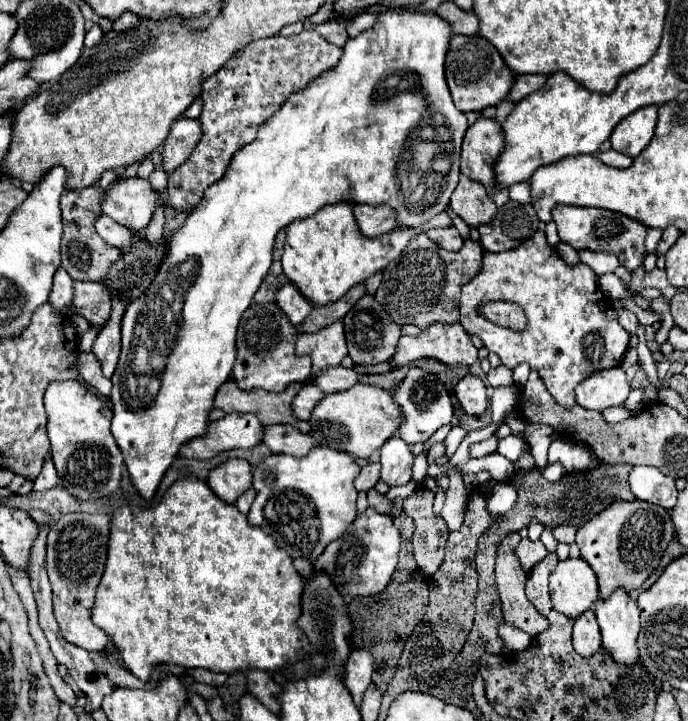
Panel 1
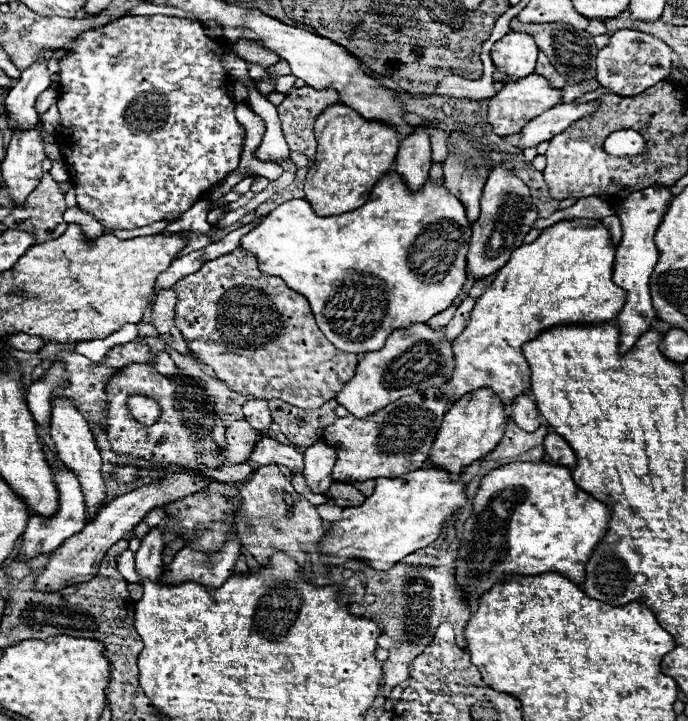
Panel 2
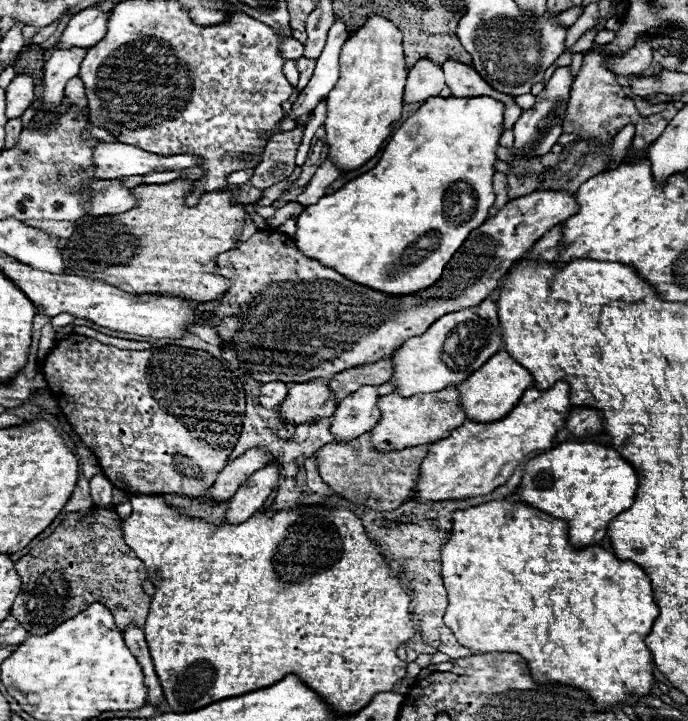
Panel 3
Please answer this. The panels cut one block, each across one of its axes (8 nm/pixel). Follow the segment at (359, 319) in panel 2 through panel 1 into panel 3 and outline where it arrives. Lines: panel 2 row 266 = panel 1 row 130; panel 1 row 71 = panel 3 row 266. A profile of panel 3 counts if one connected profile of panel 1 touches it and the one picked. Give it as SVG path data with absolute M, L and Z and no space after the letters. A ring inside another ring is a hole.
M432 96L428 98L390 138L390 142L386 144L380 162L366 174L346 182L340 190L336 190L330 196L320 198L316 204L306 206L304 212L296 218L298 222L298 230L294 234L294 242L298 246L298 250L304 256L316 258L320 260L324 266L334 268L336 272L340 272L342 276L346 276L348 280L354 280L362 286L368 288L376 288L380 292L388 292L388 294L408 294L408 292L418 292L424 290L428 286L432 286L440 276L444 266L450 262L450 258L458 252L460 244L468 238L468 232L472 232L472 228L478 228L480 224L484 224L484 220L488 218L488 210L494 204L494 192L492 192L492 176L494 176L494 162L496 158L496 148L498 148L498 140L500 134L504 132L502 126L502 114L504 114L504 104L500 100L494 100L490 96L474 96L474 98L456 98L456 96ZM428 238L428 248L422 248L422 240Z

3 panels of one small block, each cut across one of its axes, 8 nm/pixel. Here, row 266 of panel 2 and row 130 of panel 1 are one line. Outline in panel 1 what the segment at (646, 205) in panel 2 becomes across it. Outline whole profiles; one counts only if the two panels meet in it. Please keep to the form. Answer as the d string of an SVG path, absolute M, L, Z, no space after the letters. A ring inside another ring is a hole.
M644 106L632 112L630 116L626 116L624 120L620 120L610 136L612 150L636 158L650 144L654 136L656 120L658 120L656 106Z

